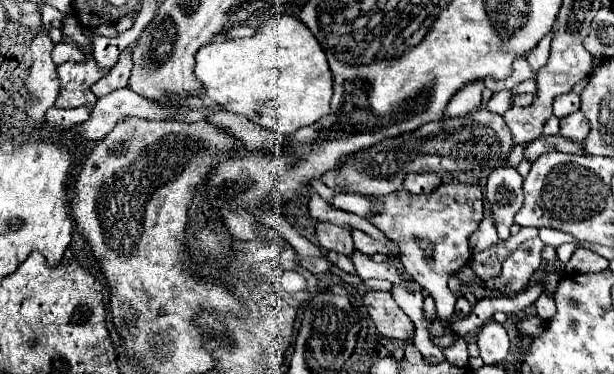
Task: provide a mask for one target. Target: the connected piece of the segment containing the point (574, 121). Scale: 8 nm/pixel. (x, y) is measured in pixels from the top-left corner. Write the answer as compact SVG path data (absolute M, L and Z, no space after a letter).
M575 111L561 119L561 135L575 143L583 143L589 133L589 123L581 111Z

